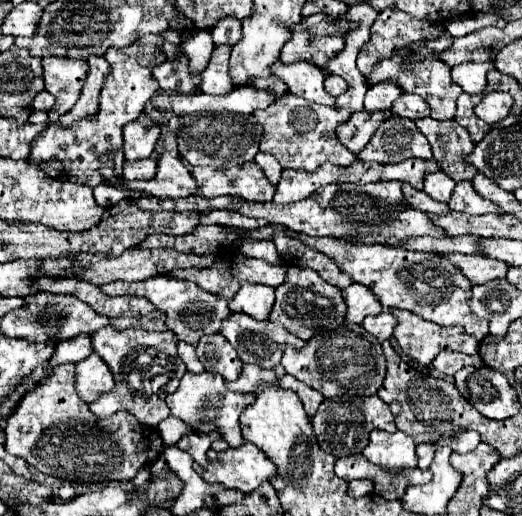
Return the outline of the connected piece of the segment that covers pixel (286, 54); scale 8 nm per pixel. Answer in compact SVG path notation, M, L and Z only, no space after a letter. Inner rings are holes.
M339 20L339 26L341 26L343 34L333 34L333 36L315 36L309 30L295 32L295 36L283 46L279 60L283 64L293 64L293 62L301 62L301 60L313 62L325 74L329 74L325 70L325 66L343 50L345 34L351 28L355 28L355 24L351 24L351 20Z

